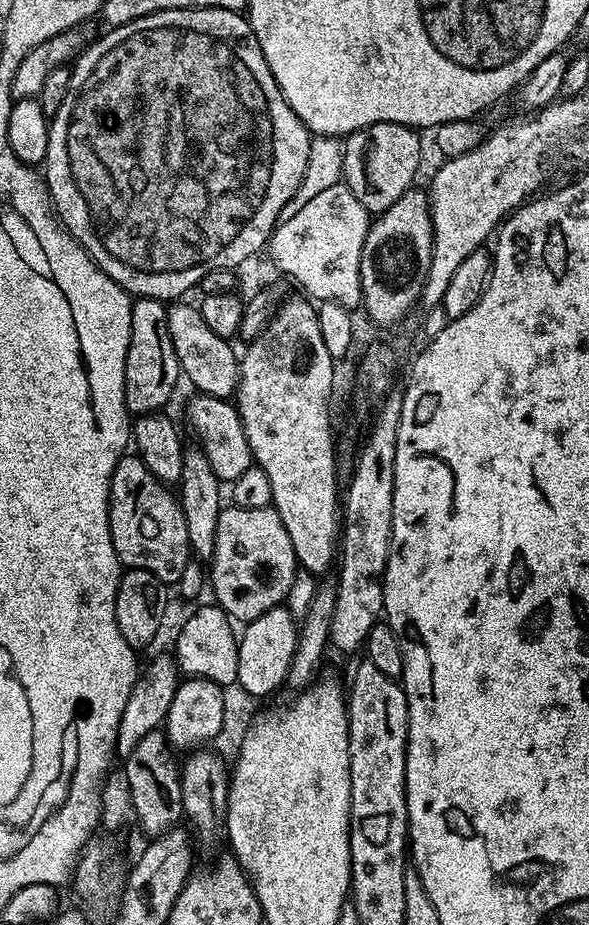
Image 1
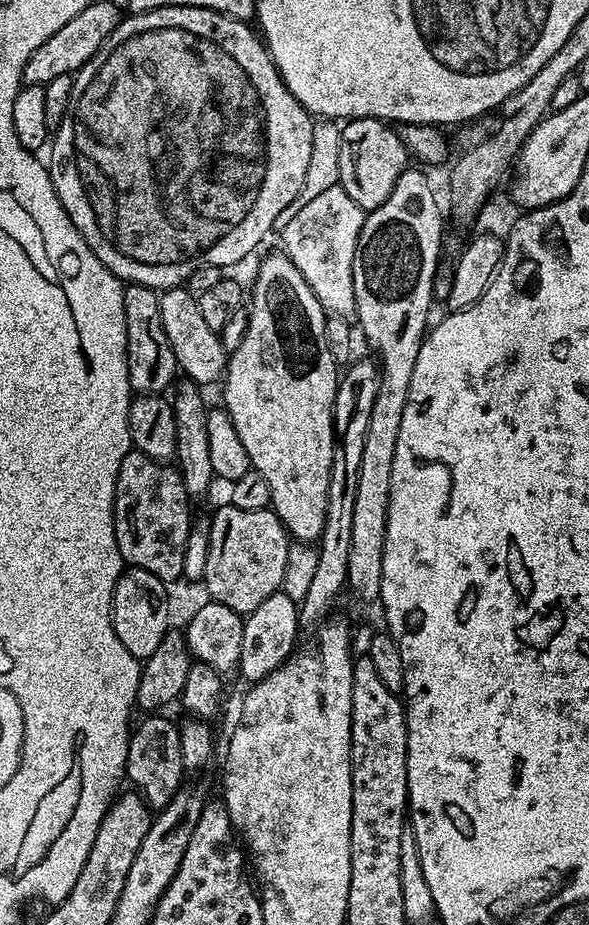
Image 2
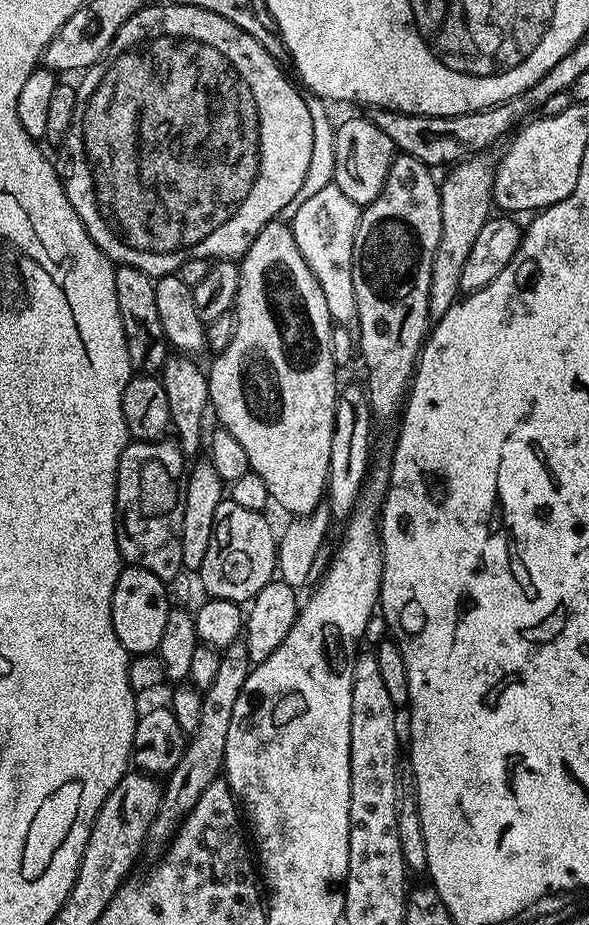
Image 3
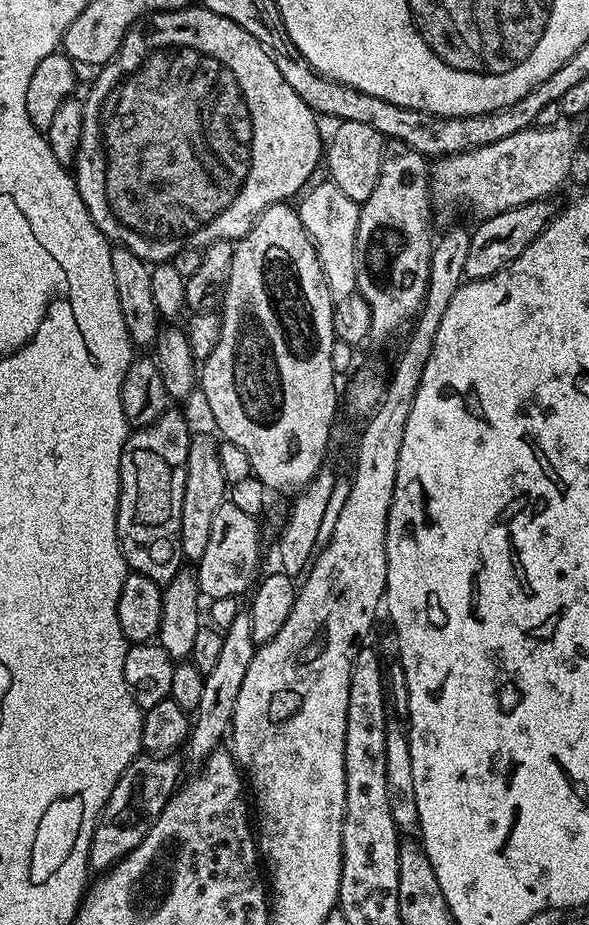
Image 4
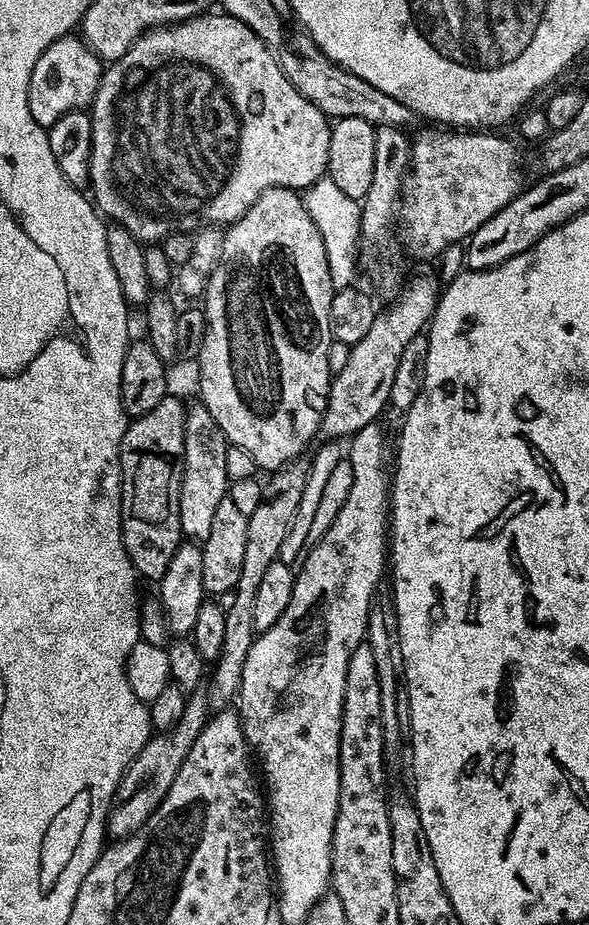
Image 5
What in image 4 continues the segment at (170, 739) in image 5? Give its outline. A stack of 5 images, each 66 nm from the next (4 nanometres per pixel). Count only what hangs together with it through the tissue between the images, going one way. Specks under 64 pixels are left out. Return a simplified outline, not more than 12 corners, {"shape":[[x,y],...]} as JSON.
{"shape":[[141,754],[100,817],[89,869],[140,845],[181,783],[181,757]]}

